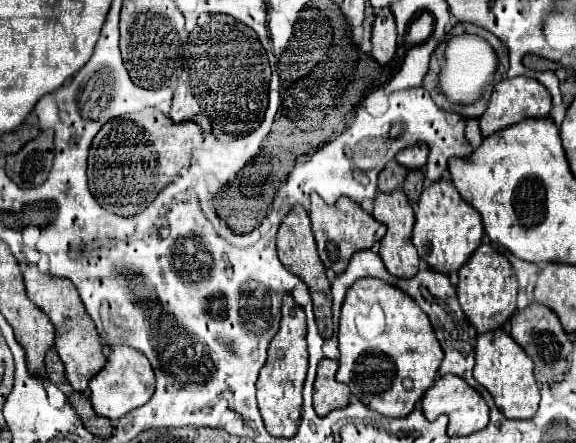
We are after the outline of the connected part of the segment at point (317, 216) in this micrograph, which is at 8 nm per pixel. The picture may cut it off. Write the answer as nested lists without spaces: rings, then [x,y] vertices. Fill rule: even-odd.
[[[312,193],[310,201],[310,221],[312,233],[316,237],[318,255],[324,267],[336,275],[346,271],[348,261],[354,253],[370,249],[374,243],[380,243],[386,233],[386,227],[382,223],[378,223],[370,213],[366,213],[358,203],[352,203],[352,199],[348,197],[340,197],[336,205],[326,205],[318,193]]]

